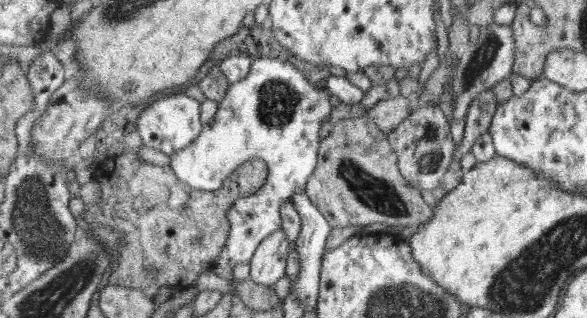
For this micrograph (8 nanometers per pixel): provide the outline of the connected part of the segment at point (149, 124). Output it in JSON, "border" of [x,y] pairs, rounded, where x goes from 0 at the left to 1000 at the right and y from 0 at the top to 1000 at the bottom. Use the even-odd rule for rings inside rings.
{"border":[[[295,296],[266,314],[245,343],[232,381],[233,415],[252,462],[264,462],[281,487],[293,491],[302,475],[327,456],[351,396],[344,387],[344,321],[315,296]]]}

